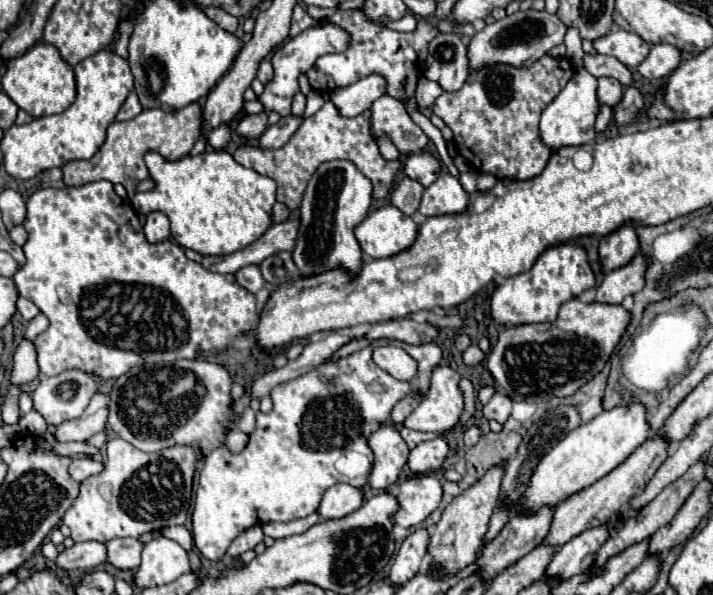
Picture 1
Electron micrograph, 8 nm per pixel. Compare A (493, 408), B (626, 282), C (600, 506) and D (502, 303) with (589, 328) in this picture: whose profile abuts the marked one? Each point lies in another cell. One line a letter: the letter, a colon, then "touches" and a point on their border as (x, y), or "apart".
A: touches (506, 395)
B: touches (607, 303)
C: apart
D: touches (543, 322)

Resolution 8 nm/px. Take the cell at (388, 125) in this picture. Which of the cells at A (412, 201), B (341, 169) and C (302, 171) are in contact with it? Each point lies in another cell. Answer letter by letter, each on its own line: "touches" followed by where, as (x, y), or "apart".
A: apart
B: apart
C: touches (368, 129)

